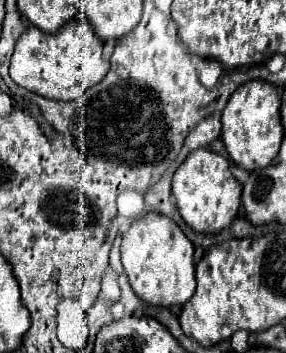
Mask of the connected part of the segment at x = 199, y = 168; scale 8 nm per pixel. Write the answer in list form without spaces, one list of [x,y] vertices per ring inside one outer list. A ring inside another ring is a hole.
[[[199,148],[189,152],[185,162],[175,170],[171,186],[179,214],[183,216],[187,226],[193,228],[195,232],[205,232],[205,234],[221,232],[237,216],[241,204],[241,184],[231,176],[229,162],[221,154],[209,148]]]

